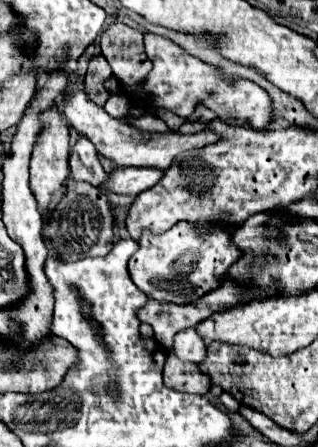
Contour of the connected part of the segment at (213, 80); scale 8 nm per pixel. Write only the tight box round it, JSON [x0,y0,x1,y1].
[128,32,274,130]

